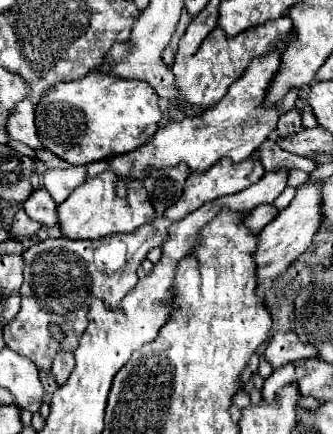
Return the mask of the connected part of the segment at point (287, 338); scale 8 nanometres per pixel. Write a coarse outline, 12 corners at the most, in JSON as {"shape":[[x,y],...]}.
{"shape":[[274,332],[264,350],[272,368],[314,356],[294,332]]}

